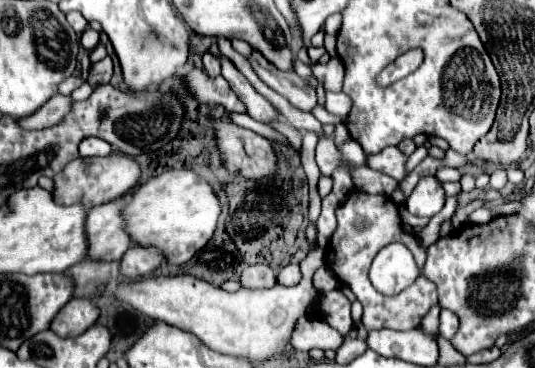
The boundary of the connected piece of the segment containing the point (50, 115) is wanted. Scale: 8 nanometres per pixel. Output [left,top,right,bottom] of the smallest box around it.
[19,95,73,129]

